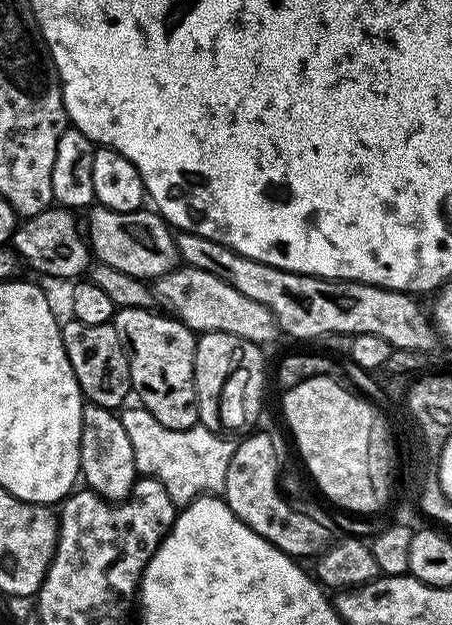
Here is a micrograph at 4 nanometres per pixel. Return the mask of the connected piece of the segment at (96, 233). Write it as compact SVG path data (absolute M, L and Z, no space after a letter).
M93 206L88 209L89 217L83 220L83 232L87 237L89 251L100 263L115 266L115 270L123 270L123 274L134 276L137 280L152 282L163 274L178 267L177 238L174 229L165 223L160 212L156 210L138 210L135 212L116 212L110 208Z

